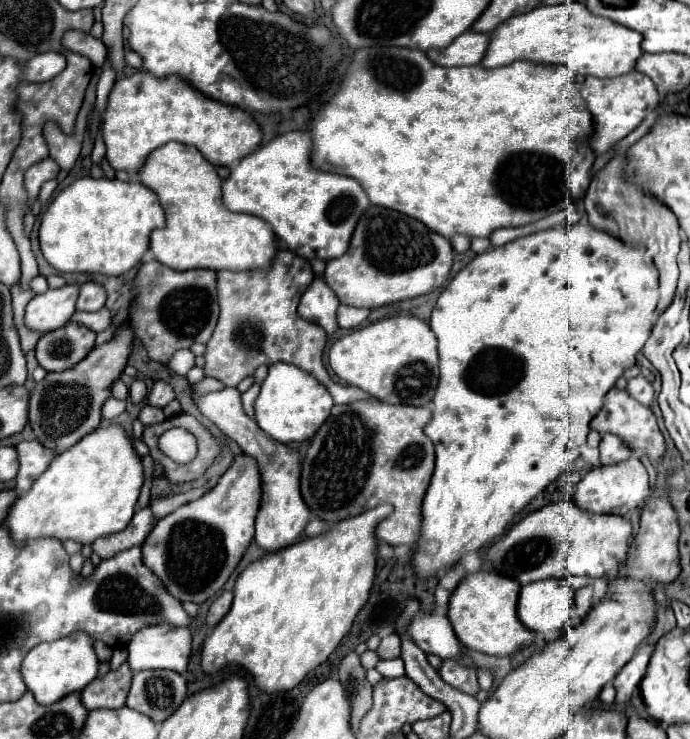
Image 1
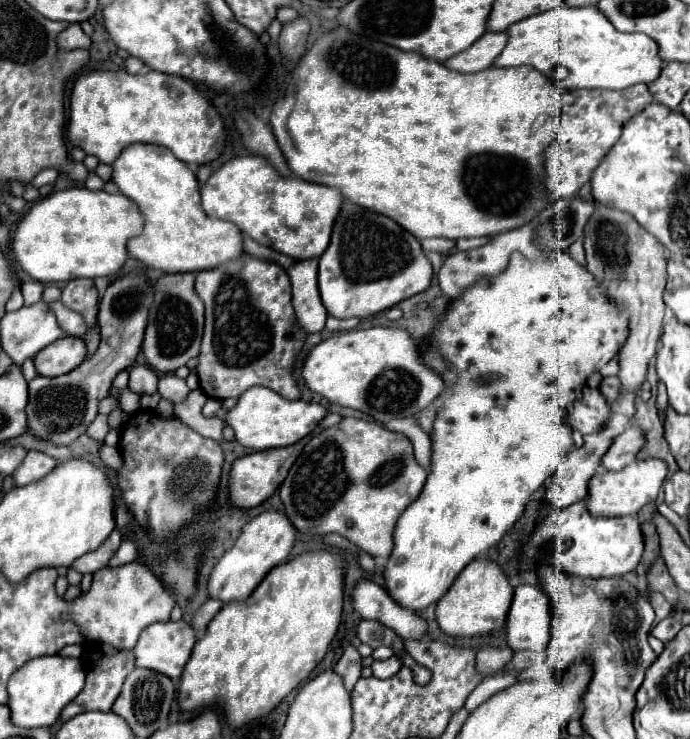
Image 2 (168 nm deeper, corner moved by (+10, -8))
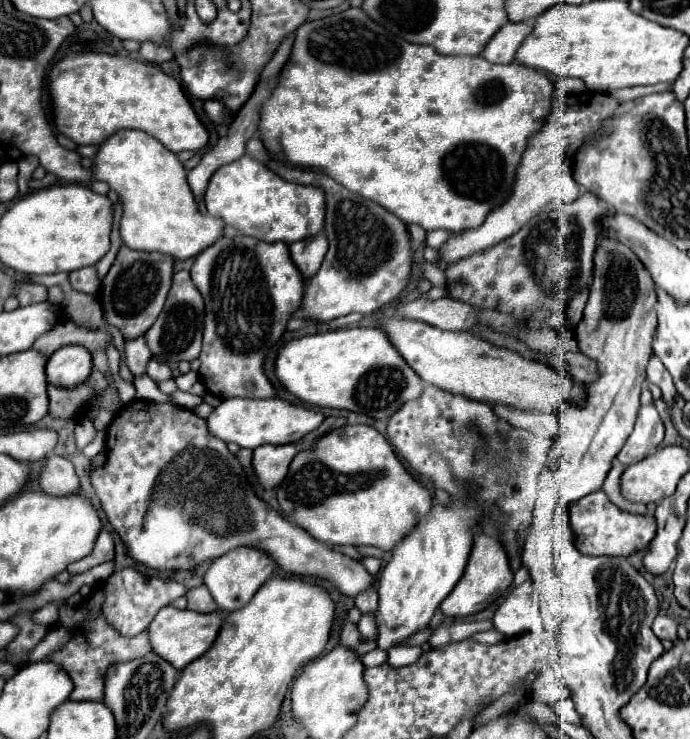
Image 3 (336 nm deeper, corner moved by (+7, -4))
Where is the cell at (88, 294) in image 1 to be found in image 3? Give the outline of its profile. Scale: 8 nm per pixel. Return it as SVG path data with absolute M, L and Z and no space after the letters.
M83 267L79 271L71 271L69 283L75 291L81 291L81 293L95 295L99 291L99 279L97 279L95 267Z

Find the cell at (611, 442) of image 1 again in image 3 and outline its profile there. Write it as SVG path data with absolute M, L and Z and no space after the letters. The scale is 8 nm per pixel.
M653 401L649 405L641 405L639 409L641 411L639 411L639 417L635 423L635 431L629 435L629 439L625 441L623 449L617 455L617 459L623 465L633 465L633 463L641 461L645 455L655 451L665 437L665 425L663 425Z

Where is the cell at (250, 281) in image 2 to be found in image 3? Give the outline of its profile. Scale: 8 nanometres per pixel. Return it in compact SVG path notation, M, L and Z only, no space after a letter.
M247 235L221 237L203 255L197 255L191 279L205 299L199 375L207 391L221 399L273 397L273 385L263 375L263 359L267 349L281 339L305 289L305 279L291 259L289 245L265 243Z

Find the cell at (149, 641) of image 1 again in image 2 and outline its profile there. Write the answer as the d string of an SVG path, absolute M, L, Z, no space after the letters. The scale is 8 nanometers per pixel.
M166 621L166 623L152 623L148 629L142 631L136 647L132 649L136 661L136 667L144 667L150 671L160 671L162 675L168 675L172 681L178 681L182 675L182 669L186 661L190 659L192 647L196 643L194 629L184 621Z

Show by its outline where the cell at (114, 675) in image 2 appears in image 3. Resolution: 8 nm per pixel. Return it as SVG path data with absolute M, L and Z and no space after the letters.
M93 589L87 605L89 605L89 611L91 611L91 619L87 619L83 625L71 629L71 643L67 643L67 647L61 647L59 651L55 651L55 655L47 655L47 659L43 659L43 661L59 663L59 667L67 669L67 675L73 681L73 691L69 695L71 701L101 701L103 699L103 689L105 689L103 681L105 681L107 667L111 663L117 663L117 661L137 659L137 657L145 655L147 651L151 651L147 631L143 631L135 637L123 637L119 631L115 631L103 619L103 613L101 613L103 591L101 589Z

